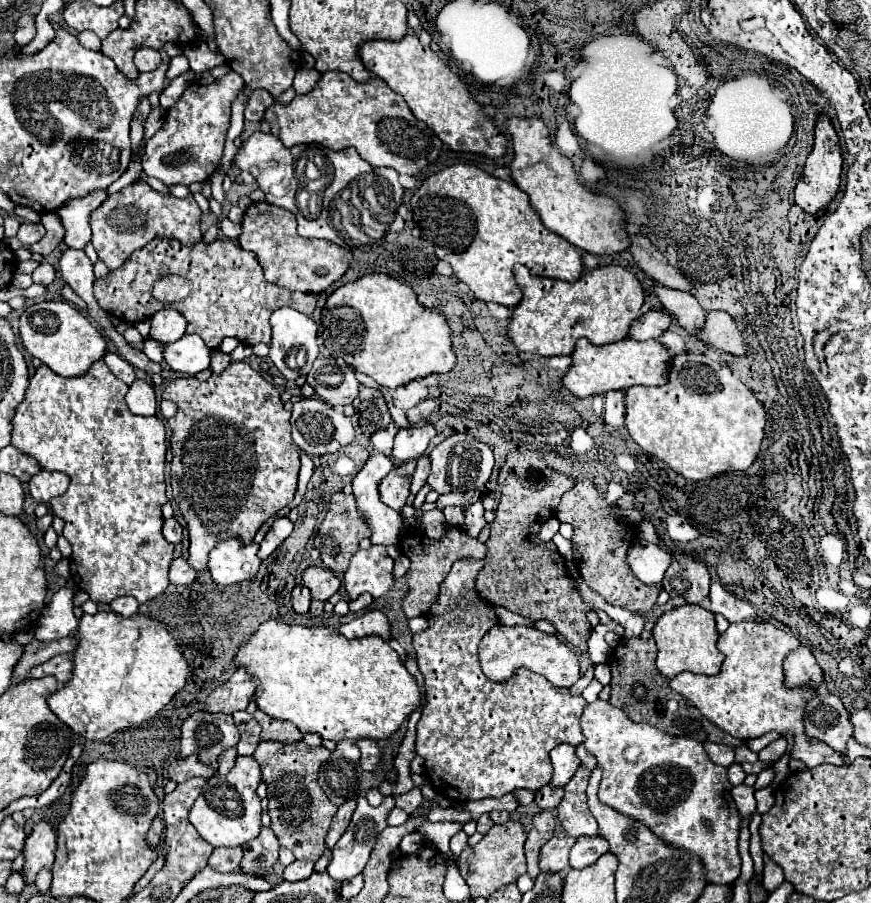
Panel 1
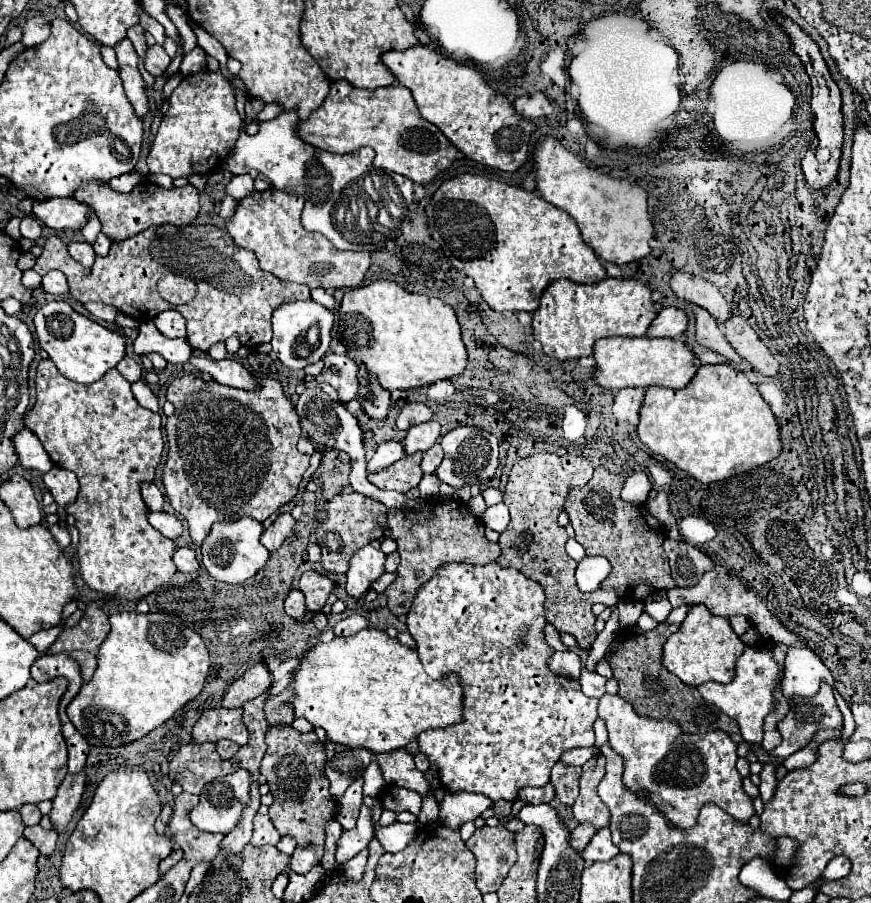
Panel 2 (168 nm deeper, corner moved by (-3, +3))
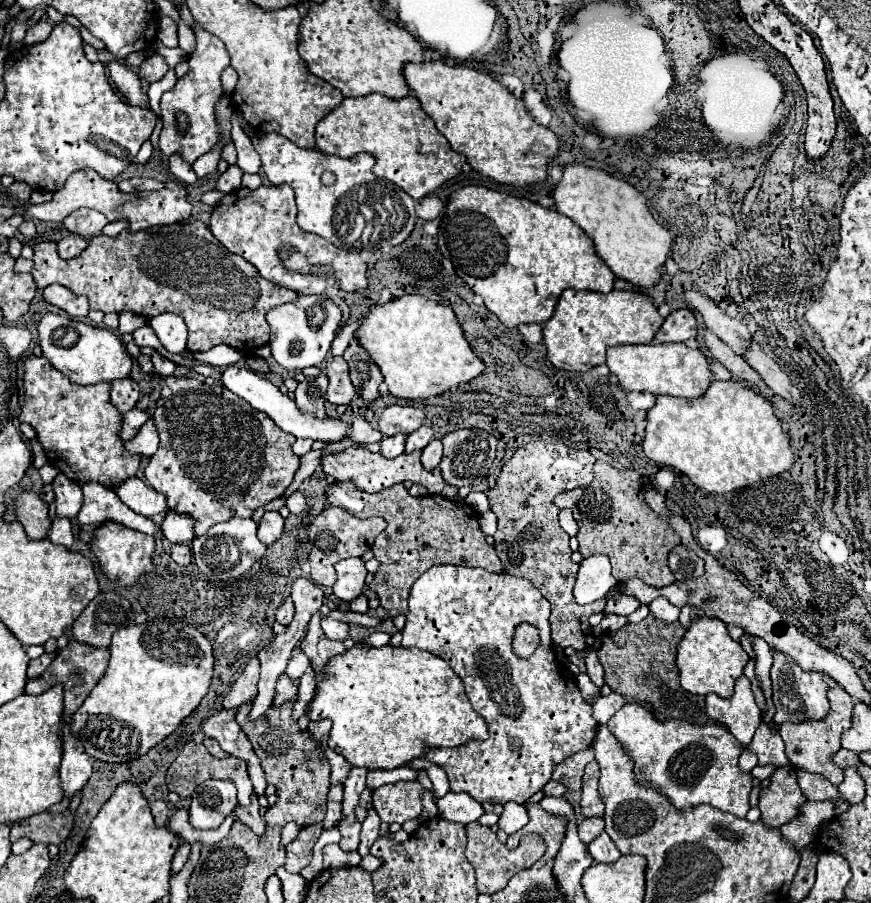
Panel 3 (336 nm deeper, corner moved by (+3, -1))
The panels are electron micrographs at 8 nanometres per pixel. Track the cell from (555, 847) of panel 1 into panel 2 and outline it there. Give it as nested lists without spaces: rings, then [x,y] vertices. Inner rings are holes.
[[[588,823],[578,825],[574,831],[570,831],[570,837],[568,837],[570,847],[580,853],[580,851],[586,847],[586,843],[592,839],[594,833],[596,833],[596,829],[594,829],[594,827],[588,827]]]

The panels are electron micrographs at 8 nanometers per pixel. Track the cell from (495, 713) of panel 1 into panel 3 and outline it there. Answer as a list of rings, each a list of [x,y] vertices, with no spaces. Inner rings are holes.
[[[434,565],[414,583],[408,605],[410,611],[402,629],[402,647],[430,651],[448,661],[454,673],[462,679],[474,711],[486,719],[490,729],[490,737],[482,743],[466,743],[460,749],[436,749],[424,755],[428,761],[440,765],[448,773],[452,791],[464,791],[480,803],[526,803],[550,781],[554,767],[562,763],[562,759],[592,745],[598,731],[598,723],[592,717],[592,705],[582,699],[580,689],[572,681],[572,675],[556,661],[550,637],[552,609],[540,591],[532,587],[532,583],[508,573],[492,575],[486,569]],[[520,623],[530,623],[540,631],[540,645],[528,659],[520,659],[512,651],[514,629]]]

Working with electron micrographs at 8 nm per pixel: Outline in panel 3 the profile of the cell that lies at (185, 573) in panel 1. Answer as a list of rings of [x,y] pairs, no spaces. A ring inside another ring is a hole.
[[[180,543],[180,545],[174,545],[172,547],[172,559],[178,563],[178,565],[188,565],[190,559],[192,559],[192,553],[190,553],[190,547],[186,543]]]

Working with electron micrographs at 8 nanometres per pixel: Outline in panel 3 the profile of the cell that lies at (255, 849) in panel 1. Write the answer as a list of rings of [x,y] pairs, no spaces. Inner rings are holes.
[[[254,793],[252,795],[252,803],[248,805],[248,807],[240,807],[240,805],[236,805],[236,809],[234,809],[234,815],[242,821],[242,823],[246,823],[252,831],[256,831],[256,833],[264,833],[266,831],[266,823],[264,823],[264,817],[258,813],[258,795]]]

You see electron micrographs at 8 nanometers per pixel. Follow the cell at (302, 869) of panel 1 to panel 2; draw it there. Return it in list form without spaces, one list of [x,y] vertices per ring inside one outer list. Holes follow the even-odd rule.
[[[306,847],[296,849],[290,861],[290,869],[294,873],[308,873],[314,865],[318,865],[322,859],[322,847]]]

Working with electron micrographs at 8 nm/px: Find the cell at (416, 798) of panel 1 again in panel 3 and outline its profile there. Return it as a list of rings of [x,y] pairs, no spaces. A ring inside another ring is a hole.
[[[418,781],[382,785],[372,795],[372,807],[384,823],[406,823],[422,813],[424,787]]]

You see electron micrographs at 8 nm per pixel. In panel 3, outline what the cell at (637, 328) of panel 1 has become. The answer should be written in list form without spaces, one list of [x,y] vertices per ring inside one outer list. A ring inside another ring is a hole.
[[[676,309],[672,311],[666,321],[662,323],[660,331],[654,337],[654,343],[678,343],[678,341],[688,341],[698,335],[698,325],[696,317],[690,309]]]

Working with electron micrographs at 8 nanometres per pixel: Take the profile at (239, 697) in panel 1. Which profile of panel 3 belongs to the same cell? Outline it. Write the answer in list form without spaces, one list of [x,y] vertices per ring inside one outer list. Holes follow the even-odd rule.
[[[252,657],[244,669],[244,673],[236,679],[236,683],[232,685],[230,693],[224,697],[224,709],[236,709],[240,707],[244,701],[252,699],[258,689],[258,675],[260,675],[260,663],[256,657]]]

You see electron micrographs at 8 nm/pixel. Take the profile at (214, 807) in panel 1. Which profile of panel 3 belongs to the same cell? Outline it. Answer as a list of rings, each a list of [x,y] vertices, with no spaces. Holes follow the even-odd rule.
[[[208,779],[196,787],[190,803],[190,825],[194,829],[216,829],[236,807],[236,785]]]

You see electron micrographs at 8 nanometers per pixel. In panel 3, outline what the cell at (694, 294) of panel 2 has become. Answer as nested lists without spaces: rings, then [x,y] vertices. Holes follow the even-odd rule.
[[[686,291],[684,299],[702,315],[706,327],[714,335],[718,335],[734,353],[744,355],[750,349],[752,335],[748,333],[748,329],[746,329],[744,323],[740,323],[738,319],[728,317],[726,313],[720,311],[720,307],[712,299],[702,297],[696,291]]]

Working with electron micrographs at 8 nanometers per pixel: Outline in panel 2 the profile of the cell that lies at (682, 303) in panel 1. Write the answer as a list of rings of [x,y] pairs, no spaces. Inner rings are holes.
[[[690,305],[694,317],[696,317],[696,341],[702,345],[702,347],[708,347],[716,353],[720,353],[722,357],[730,359],[732,363],[738,363],[742,361],[742,357],[732,349],[732,345],[726,341],[724,333],[722,333],[722,327],[718,325],[718,321],[702,307],[698,305]]]

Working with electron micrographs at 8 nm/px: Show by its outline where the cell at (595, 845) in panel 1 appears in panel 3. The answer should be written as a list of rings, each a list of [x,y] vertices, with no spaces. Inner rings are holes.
[[[606,833],[598,835],[588,845],[588,851],[590,851],[590,855],[592,855],[592,859],[596,863],[614,863],[614,861],[618,861],[622,857],[622,853],[618,851],[618,847],[612,843],[612,839]]]

